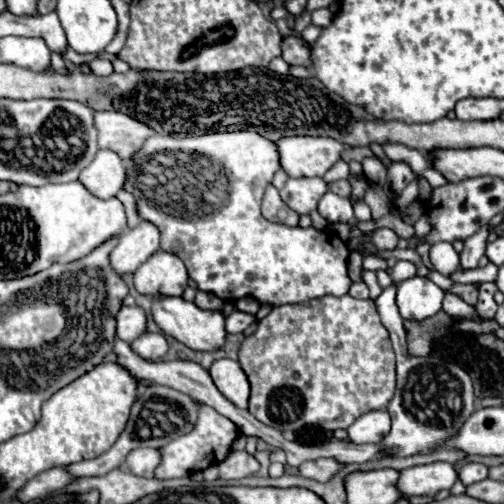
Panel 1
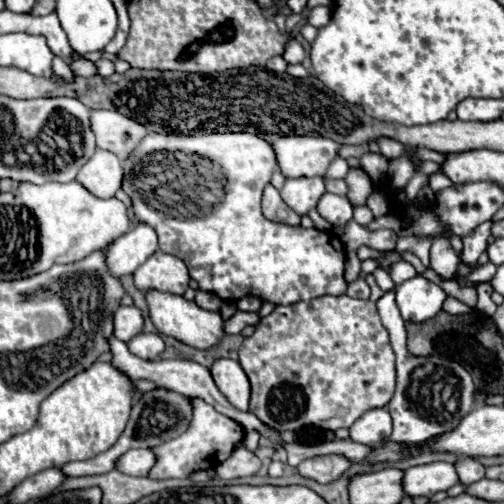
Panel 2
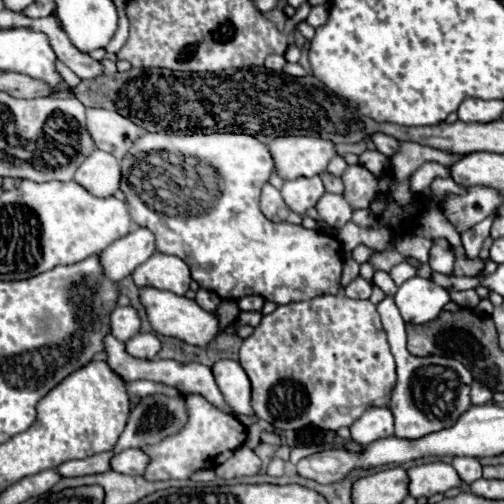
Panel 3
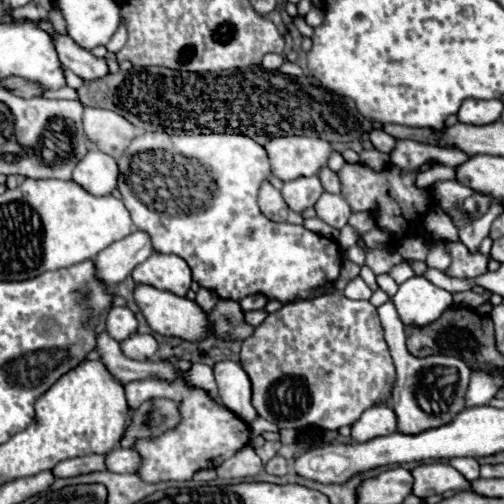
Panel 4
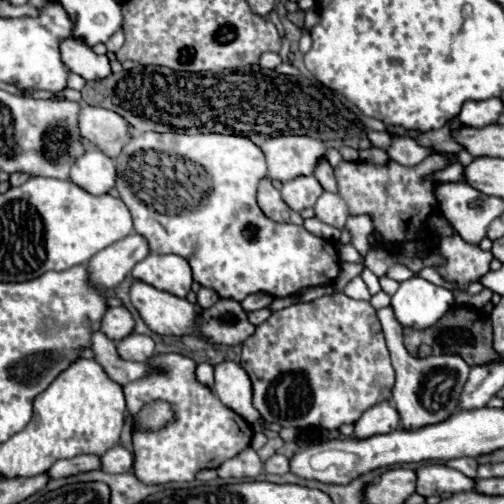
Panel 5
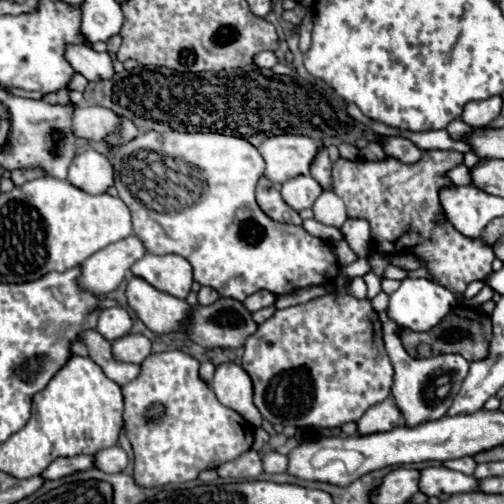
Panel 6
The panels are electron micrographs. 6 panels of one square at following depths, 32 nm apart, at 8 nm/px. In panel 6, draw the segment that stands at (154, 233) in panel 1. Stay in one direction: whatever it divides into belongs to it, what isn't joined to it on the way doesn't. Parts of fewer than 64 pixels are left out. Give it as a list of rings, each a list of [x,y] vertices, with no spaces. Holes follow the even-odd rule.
[[[136,234],[118,240],[92,254],[88,260],[84,260],[84,264],[80,264],[80,286],[98,296],[104,296],[128,276],[132,264],[138,262],[144,254],[146,246]]]

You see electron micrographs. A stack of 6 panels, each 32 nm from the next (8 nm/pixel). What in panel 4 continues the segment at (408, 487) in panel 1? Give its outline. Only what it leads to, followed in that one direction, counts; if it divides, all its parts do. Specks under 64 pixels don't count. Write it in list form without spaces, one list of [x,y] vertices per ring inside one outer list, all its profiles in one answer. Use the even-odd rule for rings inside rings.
[[[432,462],[422,464],[412,470],[412,494],[418,498],[428,498],[432,494],[444,494],[446,490],[466,490],[470,488],[468,480],[460,476],[450,464],[446,462]]]

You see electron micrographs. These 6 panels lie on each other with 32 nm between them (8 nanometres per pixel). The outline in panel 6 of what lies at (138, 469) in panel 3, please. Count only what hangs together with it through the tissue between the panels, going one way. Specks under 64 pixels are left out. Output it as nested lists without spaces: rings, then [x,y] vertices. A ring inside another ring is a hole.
[[[112,446],[96,454],[96,468],[100,468],[102,472],[110,472],[110,474],[122,472],[126,470],[128,464],[130,464],[130,456],[120,446]]]

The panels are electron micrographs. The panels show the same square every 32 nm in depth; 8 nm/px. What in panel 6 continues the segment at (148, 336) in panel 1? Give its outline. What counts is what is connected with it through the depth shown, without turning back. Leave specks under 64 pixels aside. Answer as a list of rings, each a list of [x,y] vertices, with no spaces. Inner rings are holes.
[[[126,334],[120,340],[112,342],[116,360],[142,364],[152,354],[152,342],[142,334]]]

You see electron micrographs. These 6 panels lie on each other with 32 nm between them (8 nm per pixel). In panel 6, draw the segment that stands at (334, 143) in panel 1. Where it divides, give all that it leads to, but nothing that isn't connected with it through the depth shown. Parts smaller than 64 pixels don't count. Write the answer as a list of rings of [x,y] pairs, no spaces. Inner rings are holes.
[[[282,134],[266,138],[258,150],[266,162],[264,176],[282,184],[294,176],[310,174],[310,166],[322,150],[322,142],[308,136]]]

